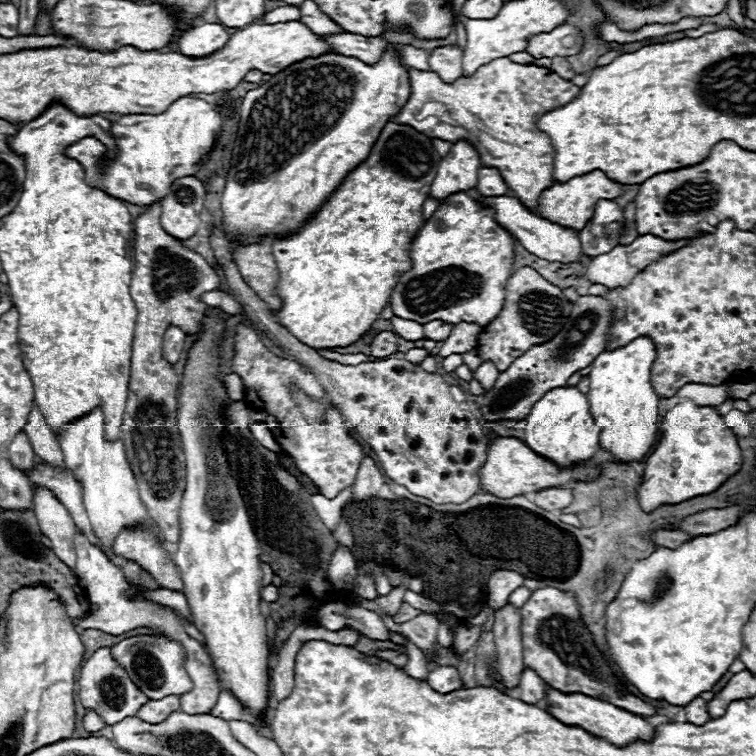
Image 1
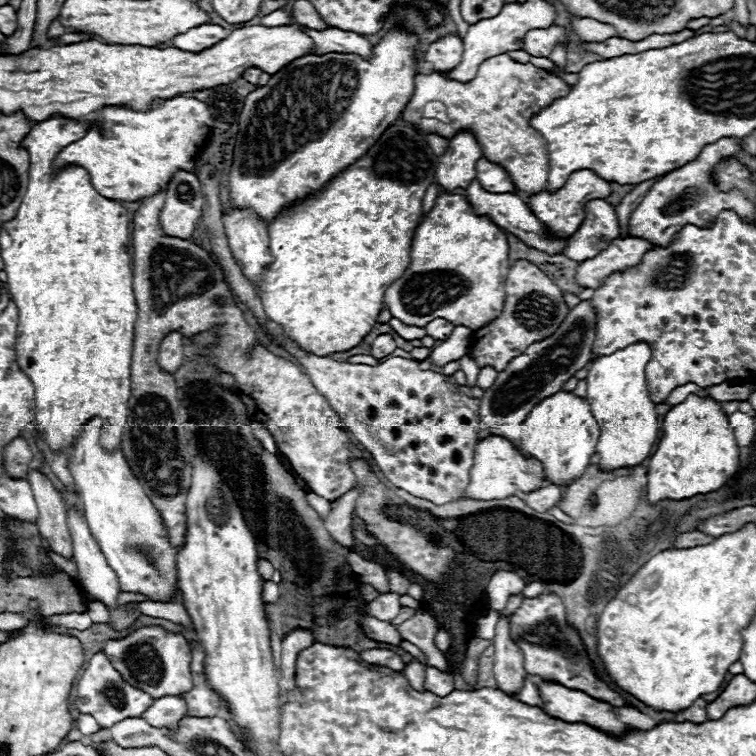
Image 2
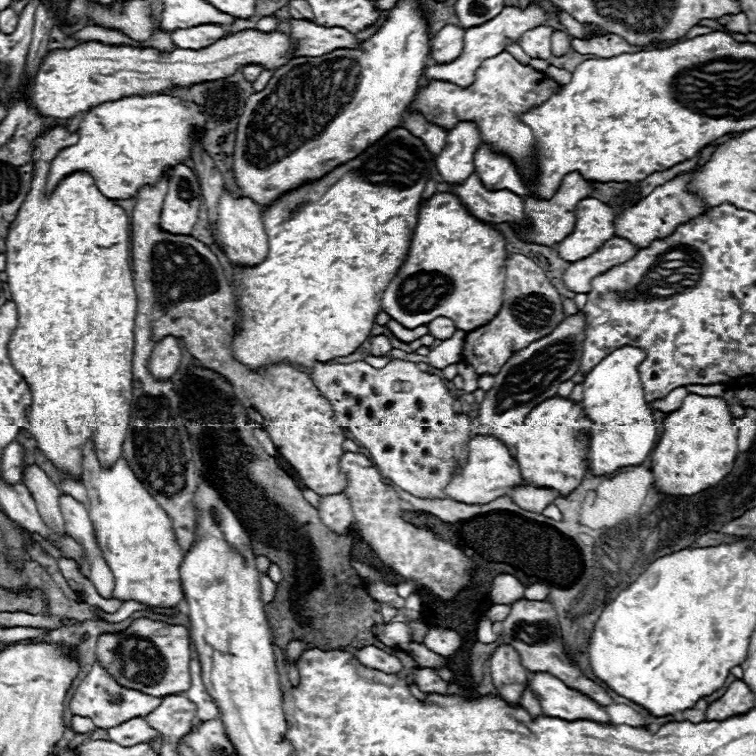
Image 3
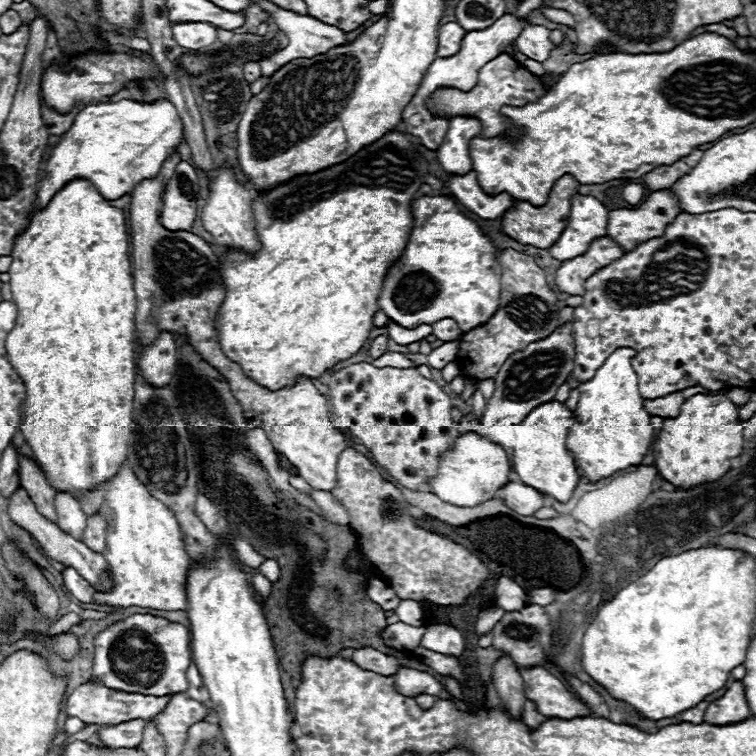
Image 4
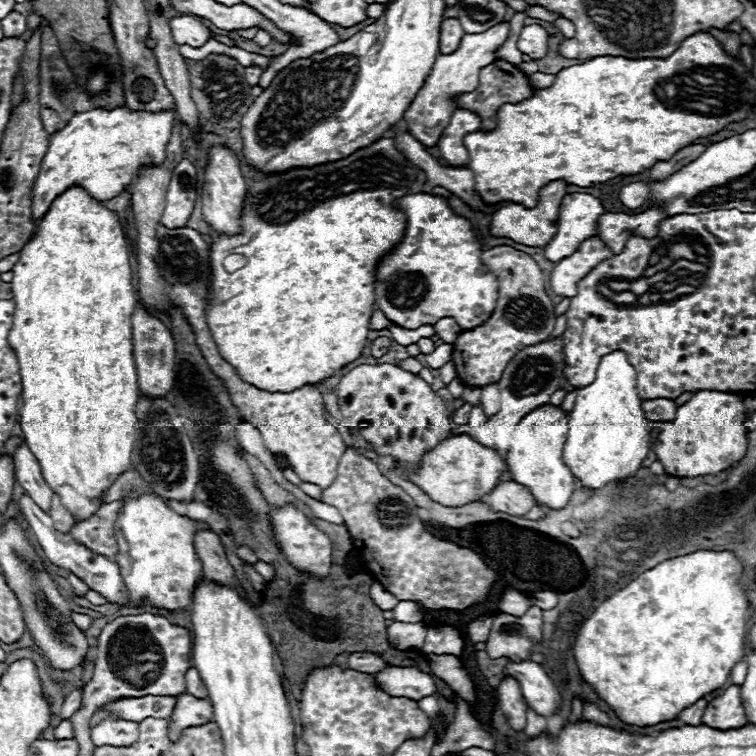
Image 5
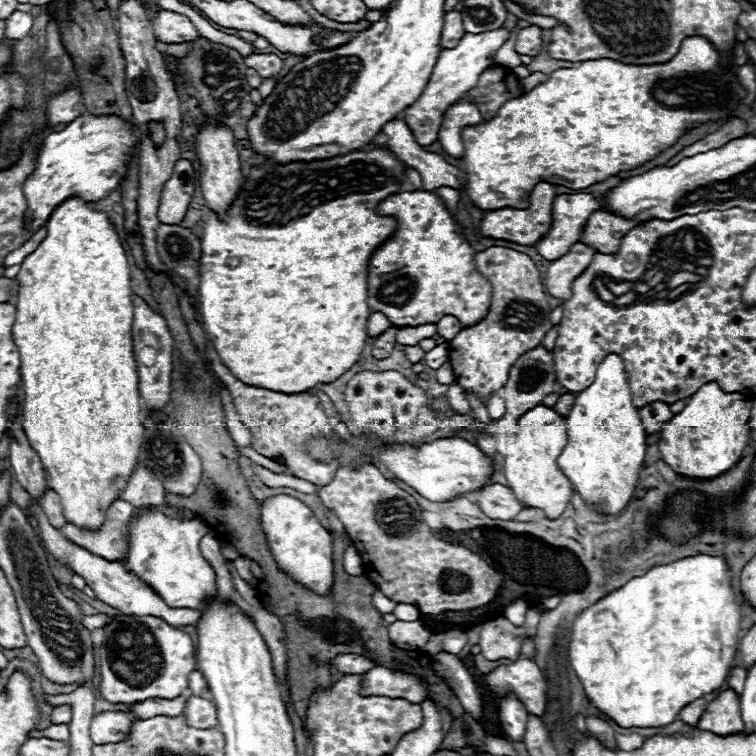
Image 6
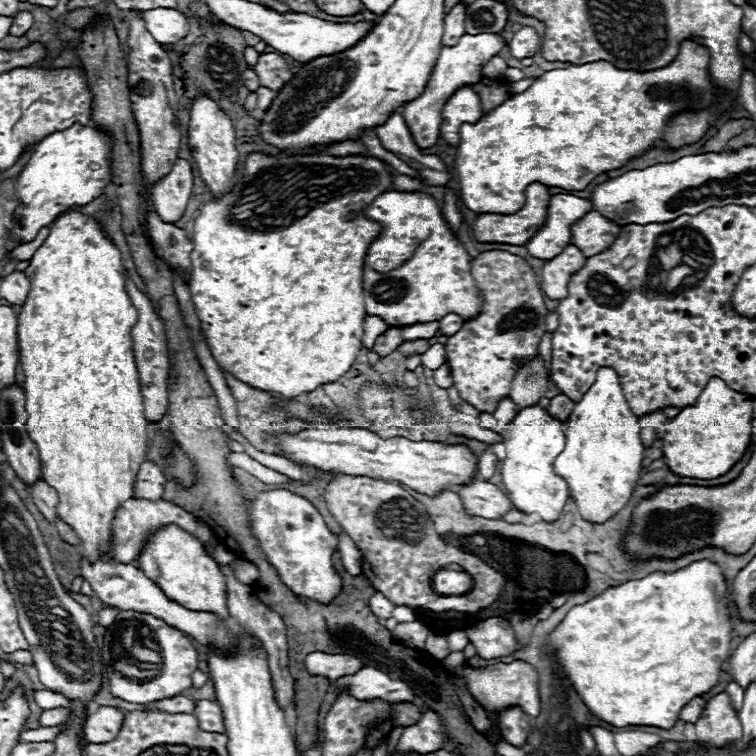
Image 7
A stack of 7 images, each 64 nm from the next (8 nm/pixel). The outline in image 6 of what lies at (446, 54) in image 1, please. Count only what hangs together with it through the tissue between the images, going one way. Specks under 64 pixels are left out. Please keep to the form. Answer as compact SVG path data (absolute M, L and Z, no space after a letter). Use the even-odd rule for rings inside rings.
M456 10L446 12L446 16L444 16L444 30L442 30L442 42L440 42L440 46L442 46L442 48L454 48L454 46L458 46L462 34L466 34L464 24L462 24L462 14L456 12Z

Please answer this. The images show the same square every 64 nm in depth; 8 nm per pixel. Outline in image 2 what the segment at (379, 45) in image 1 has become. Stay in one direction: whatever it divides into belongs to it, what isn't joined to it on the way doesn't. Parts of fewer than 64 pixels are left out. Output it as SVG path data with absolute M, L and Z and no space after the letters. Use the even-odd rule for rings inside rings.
M306 26L300 28L314 40L314 50L310 54L322 56L328 52L344 52L344 54L358 54L362 58L372 56L372 44L360 34L346 32L340 28L326 28L326 30L312 30Z

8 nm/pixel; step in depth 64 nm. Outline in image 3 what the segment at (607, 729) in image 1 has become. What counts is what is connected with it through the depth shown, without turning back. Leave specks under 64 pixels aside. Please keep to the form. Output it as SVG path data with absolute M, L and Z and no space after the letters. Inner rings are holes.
M534 672L528 678L530 690L538 698L542 712L552 718L566 718L568 722L574 718L590 718L594 722L610 722L606 710L592 702L588 696L568 688L562 680L548 672Z

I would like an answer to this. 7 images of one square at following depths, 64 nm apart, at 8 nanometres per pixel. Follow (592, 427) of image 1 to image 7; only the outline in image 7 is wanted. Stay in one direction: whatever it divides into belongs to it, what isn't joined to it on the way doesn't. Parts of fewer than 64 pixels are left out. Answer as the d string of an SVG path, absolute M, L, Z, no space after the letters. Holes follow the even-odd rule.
M530 406L526 410L522 410L512 424L508 424L508 432L510 436L503 442L495 444L504 444L506 448L506 458L499 461L500 476L502 476L502 484L504 484L504 490L510 498L510 502L514 504L516 510L524 512L524 514L538 514L544 522L554 522L558 520L566 500L568 500L568 486L566 482L554 474L554 460L556 456L564 450L564 442L566 442L566 436L564 436L564 430L562 426L540 406Z

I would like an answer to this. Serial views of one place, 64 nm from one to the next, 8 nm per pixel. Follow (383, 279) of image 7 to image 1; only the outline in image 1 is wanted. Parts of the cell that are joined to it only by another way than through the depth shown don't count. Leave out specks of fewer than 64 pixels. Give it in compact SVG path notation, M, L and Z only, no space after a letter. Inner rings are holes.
M458 192L438 204L436 212L424 226L418 230L410 248L412 268L402 274L398 284L390 294L390 306L394 316L404 320L414 320L420 324L430 322L430 318L442 318L442 322L478 322L478 326L486 326L492 322L504 302L504 286L508 276L512 274L514 262L514 238L494 220L494 210L480 206L468 194Z

